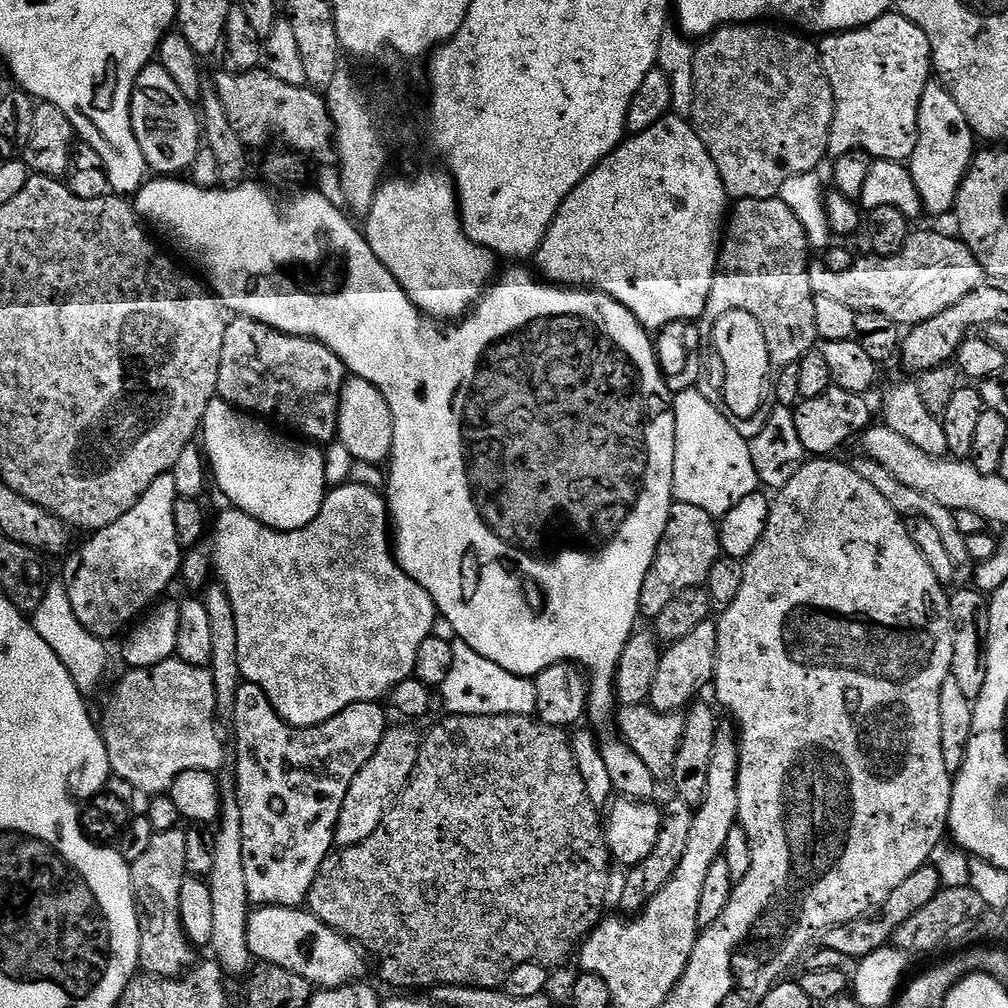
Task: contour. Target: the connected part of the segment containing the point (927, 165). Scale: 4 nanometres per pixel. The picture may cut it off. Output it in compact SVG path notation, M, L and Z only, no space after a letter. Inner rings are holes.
M929 83L920 103L920 146L914 164L918 169L923 205L927 205L932 212L948 212L957 207L964 182L972 171L972 161L978 151L978 137L972 123L958 106L956 97L943 83L936 83Z

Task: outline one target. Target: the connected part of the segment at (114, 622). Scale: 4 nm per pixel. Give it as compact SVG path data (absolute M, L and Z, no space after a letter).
M172 472L162 474L150 486L150 490L142 494L140 501L126 514L122 514L122 518L118 518L118 522L87 537L88 541L80 552L80 561L76 564L76 573L72 576L69 592L80 621L96 636L109 638L115 632L123 633L129 625L139 621L181 575L186 552L180 542L176 521L176 502L179 496L175 475Z

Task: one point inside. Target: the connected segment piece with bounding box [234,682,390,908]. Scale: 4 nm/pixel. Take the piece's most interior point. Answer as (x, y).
(293, 781)

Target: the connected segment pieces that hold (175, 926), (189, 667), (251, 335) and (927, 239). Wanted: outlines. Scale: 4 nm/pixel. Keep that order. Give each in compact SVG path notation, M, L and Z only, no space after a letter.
M183 827L157 832L150 842L150 850L134 864L136 895L142 905L140 933L140 968L161 978L175 978L191 969L194 945L184 932L180 899L188 872L186 846L188 833Z
M173 658L149 668L132 668L113 690L112 701L104 712L104 724L102 720L102 735L112 758L112 771L147 794L167 793L174 786L178 774L186 774L186 770L219 773L228 756L220 737L220 721L215 678L207 667Z
M263 322L241 324L241 328L228 329L219 399L264 418L276 415L280 420L293 420L295 431L317 445L335 441L340 431L340 395L346 383L346 365L339 353L311 336L289 335Z
M916 230L904 243L903 248L891 254L876 254L880 256L866 258L864 256L849 269L835 270L831 266L815 269L812 272L812 286L819 295L838 298L840 302L846 302L848 306L856 309L857 313L882 312L900 324L915 326L923 320L934 318L934 314L942 314L942 310L950 310L954 302L962 302L962 298L966 298L968 294L978 290L978 286L986 283L985 261L977 255L971 243L961 240L955 240L952 236L943 236L940 232Z

